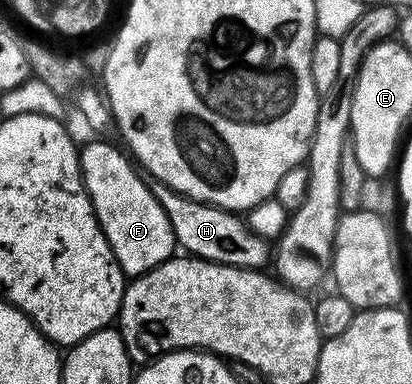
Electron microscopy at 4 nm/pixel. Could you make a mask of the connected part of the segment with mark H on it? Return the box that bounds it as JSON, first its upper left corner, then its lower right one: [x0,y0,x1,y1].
[145,176,272,270]

